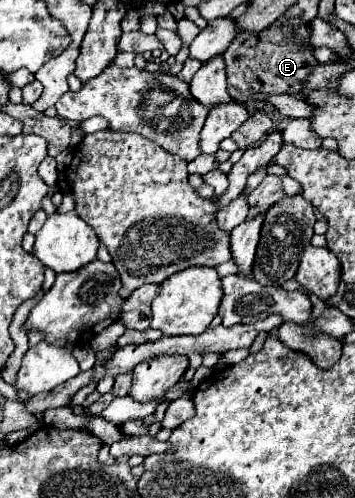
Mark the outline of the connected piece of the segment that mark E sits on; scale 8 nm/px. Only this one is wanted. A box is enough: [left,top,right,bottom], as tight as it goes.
[225,18,319,102]

